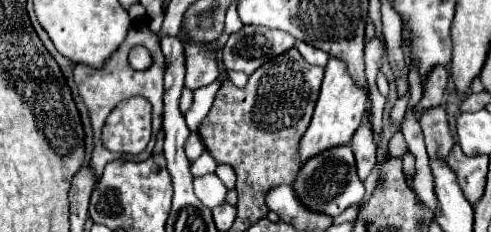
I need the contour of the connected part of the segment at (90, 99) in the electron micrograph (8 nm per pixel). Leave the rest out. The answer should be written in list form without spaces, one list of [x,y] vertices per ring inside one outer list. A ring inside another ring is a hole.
[[[132,25],[132,29],[130,29],[126,41],[122,43],[122,47],[104,63],[102,69],[92,69],[92,67],[88,67],[88,65],[76,65],[76,67],[74,67],[74,81],[76,81],[76,85],[78,85],[78,93],[80,93],[80,97],[82,97],[84,105],[86,105],[86,109],[88,109],[88,115],[90,115],[90,121],[92,121],[94,139],[96,139],[94,151],[92,151],[92,159],[90,159],[90,167],[92,167],[94,173],[96,173],[96,181],[100,181],[102,169],[104,169],[106,163],[110,163],[110,161],[116,159],[116,157],[122,157],[122,155],[110,153],[110,151],[106,151],[106,149],[102,147],[102,143],[100,143],[100,129],[102,129],[102,125],[104,125],[104,121],[106,121],[104,117],[108,117],[110,111],[112,111],[120,101],[124,101],[124,99],[128,99],[128,97],[140,95],[140,97],[146,97],[146,99],[150,101],[150,105],[152,105],[152,141],[148,143],[148,149],[146,149],[144,153],[134,155],[134,157],[124,155],[124,159],[144,161],[144,159],[148,159],[148,157],[152,155],[152,147],[154,147],[154,141],[156,141],[156,133],[158,133],[158,129],[162,127],[162,109],[164,109],[164,105],[162,105],[164,81],[162,81],[162,79],[164,79],[164,69],[166,69],[164,65],[166,65],[166,59],[164,59],[164,55],[162,55],[162,49],[160,49],[160,43],[158,43],[156,35],[148,31],[148,25]],[[136,45],[142,45],[142,47],[146,47],[146,49],[152,53],[152,67],[148,67],[146,73],[136,73],[136,71],[128,65],[128,61],[126,61],[128,51],[130,51],[132,47],[136,47]]]

